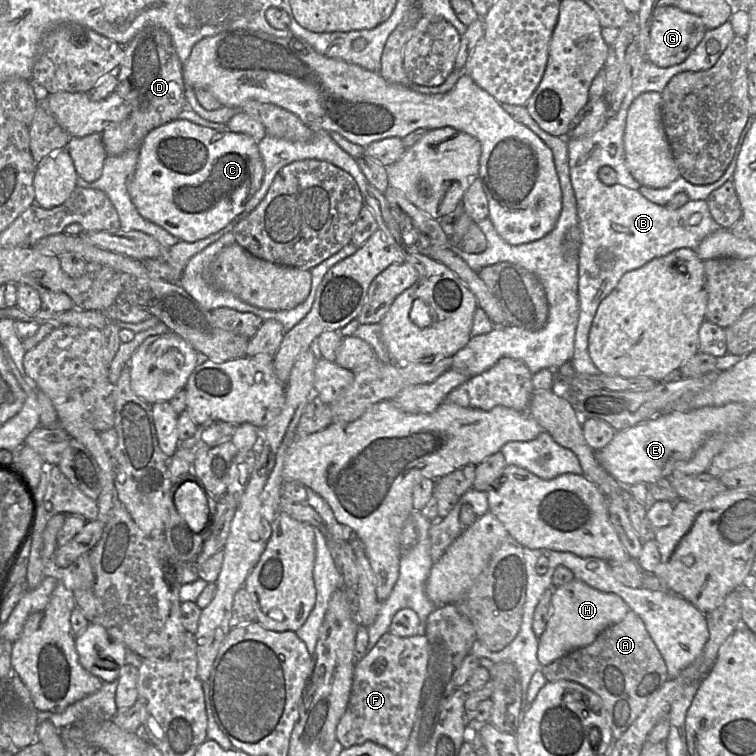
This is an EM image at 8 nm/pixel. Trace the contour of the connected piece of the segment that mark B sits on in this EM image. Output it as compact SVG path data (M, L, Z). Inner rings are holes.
M727 21L718 28L707 30L705 36L697 45L695 50L686 58L685 61L678 65L669 68L660 68L650 61L645 60L642 64L638 77L634 80L632 87L627 92L620 109L615 115L608 117L602 129L590 136L567 139L570 178L577 204L577 227L580 230L580 247L578 250L579 318L575 332L574 352L571 359L571 364L575 369L576 375L596 376L600 374L588 353L588 336L600 303L612 292L625 273L636 270L647 264L649 261L666 256L677 249L690 248L696 250L704 238L720 229L723 229L712 218L706 200L714 190L720 188L727 181L731 180L736 169L737 158L742 149L744 139L754 122L754 114L750 115L748 118L748 121L739 137L731 163L726 169L724 175L718 181L705 186L692 185L682 177L678 177L672 184L662 189L641 186L633 178L626 165L624 134L628 109L631 103L640 94L650 91L655 91L661 94L670 79L676 74L685 71L705 71L712 68L718 62L725 49L735 36L736 34L734 33L731 23ZM710 40L717 40L720 44L720 50L716 54L711 55L707 52L707 44ZM604 166L609 166L615 171L617 175L617 184L613 186L605 186L599 180L598 171ZM679 192L686 193L690 201L677 210L670 210L666 208L667 203Z

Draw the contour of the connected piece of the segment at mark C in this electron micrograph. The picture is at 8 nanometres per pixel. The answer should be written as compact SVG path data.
M175 119L151 130L144 138L128 193L145 219L187 242L224 228L241 213L264 176L258 142L243 133L220 132Z

